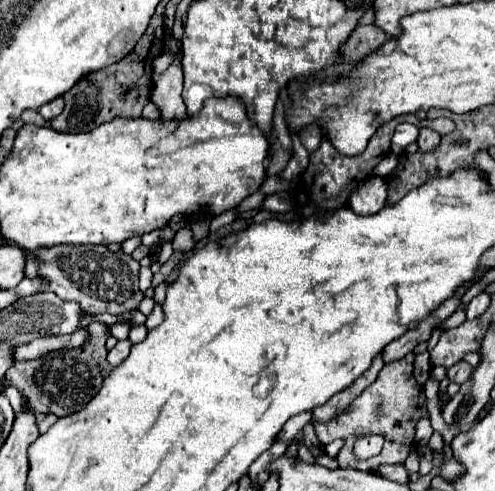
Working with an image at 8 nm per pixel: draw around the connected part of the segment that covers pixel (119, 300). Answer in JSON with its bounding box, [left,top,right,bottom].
[24,245,142,315]

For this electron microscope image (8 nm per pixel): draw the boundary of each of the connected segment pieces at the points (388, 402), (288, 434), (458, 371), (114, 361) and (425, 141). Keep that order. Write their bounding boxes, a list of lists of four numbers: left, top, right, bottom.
[[314,353,430,471],[280,411,312,439],[446,361,472,385],[108,339,132,367],[418,129,442,151]]

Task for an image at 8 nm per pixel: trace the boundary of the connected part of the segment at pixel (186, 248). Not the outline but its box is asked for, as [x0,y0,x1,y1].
[172,228,196,254]

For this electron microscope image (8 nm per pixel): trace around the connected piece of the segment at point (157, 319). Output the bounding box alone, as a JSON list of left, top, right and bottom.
[145,305,164,330]

